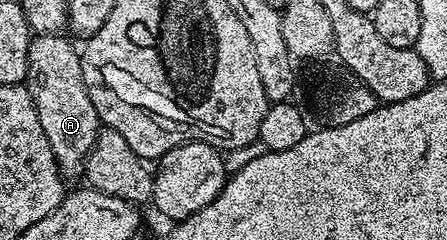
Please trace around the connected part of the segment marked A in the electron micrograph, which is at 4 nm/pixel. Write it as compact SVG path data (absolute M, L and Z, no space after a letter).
M40 33L33 38L28 50L26 86L34 101L38 121L42 121L42 133L46 133L46 141L50 141L50 149L60 167L60 173L65 180L72 181L75 175L83 176L84 163L102 130L102 124L84 84L80 51L72 48L71 38L68 40L64 37L60 33Z

